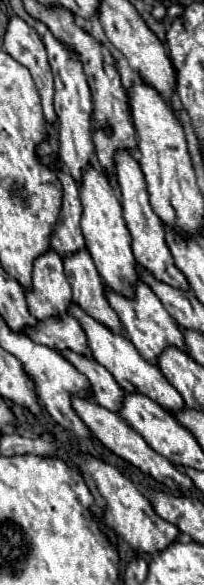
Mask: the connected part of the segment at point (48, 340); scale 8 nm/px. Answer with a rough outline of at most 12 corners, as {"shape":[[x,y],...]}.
{"shape":[[73,315],[29,327],[27,337],[53,351],[91,359],[87,335]]}

